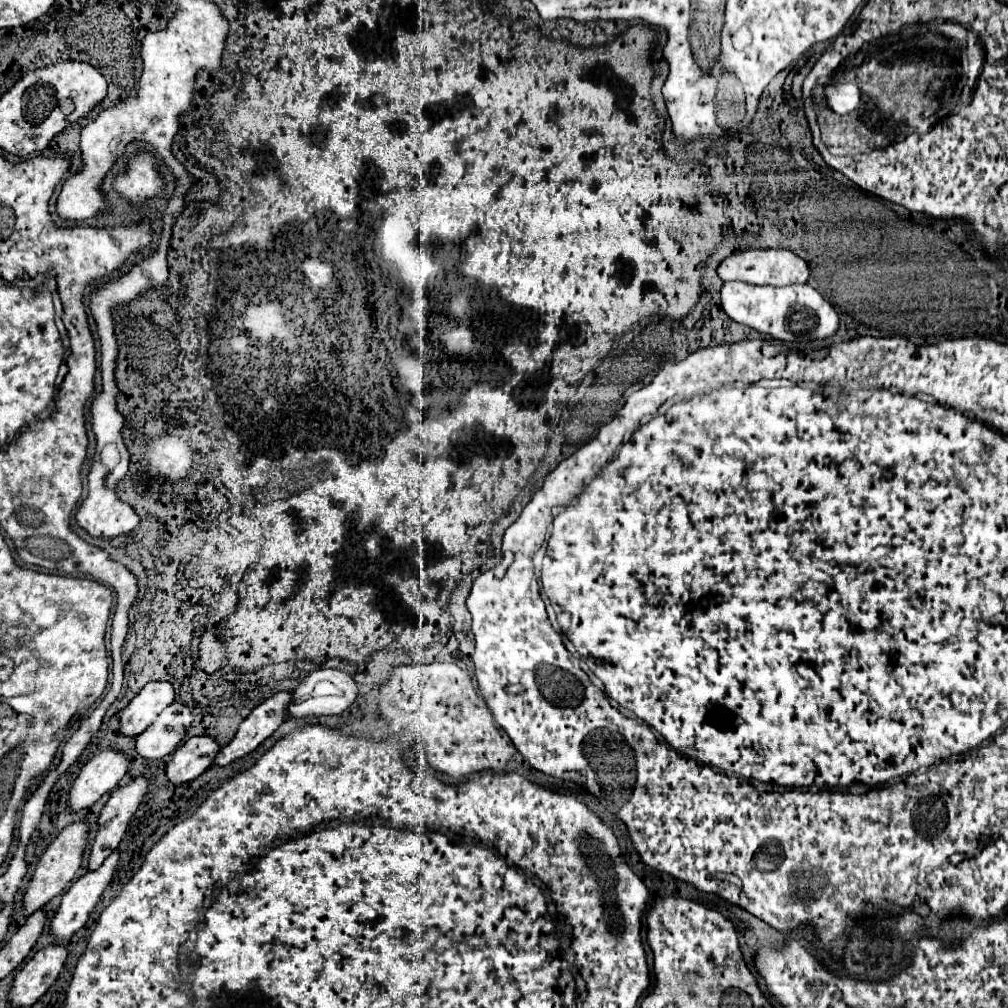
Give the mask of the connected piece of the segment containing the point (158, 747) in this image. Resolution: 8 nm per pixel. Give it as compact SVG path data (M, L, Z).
M174 701L144 733L138 735L136 751L144 759L162 759L166 755L172 755L184 741L192 721L192 711L184 703Z

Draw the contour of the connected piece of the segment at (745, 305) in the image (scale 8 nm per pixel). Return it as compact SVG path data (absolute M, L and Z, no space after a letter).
M724 283L722 287L722 309L730 319L742 323L758 333L768 335L782 343L812 343L832 337L840 319L834 307L810 285L788 285L788 287L754 287L744 283Z

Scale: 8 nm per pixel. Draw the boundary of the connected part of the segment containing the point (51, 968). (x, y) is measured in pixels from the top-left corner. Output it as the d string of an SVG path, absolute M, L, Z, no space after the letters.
M48 945L34 953L32 961L14 977L10 991L12 1005L34 1005L56 981L68 959L68 951L62 945Z

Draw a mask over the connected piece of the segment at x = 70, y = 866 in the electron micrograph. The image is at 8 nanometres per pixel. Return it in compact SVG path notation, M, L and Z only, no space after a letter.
M80 819L68 827L64 827L58 837L50 843L50 847L46 849L46 853L40 857L38 865L36 865L36 871L34 871L34 877L32 881L28 883L28 889L24 893L24 915L32 915L34 911L38 911L40 907L44 907L52 897L60 895L68 883L74 879L76 871L80 869L82 865L82 853L86 849L86 843L88 843L88 833L90 833L90 825L86 819Z

